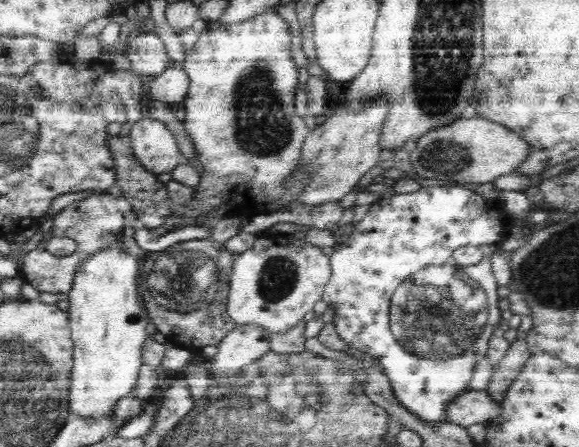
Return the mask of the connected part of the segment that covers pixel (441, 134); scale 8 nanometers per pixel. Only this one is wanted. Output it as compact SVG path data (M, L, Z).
M475 115L461 118L447 127L425 132L410 153L413 172L425 179L443 179L449 183L487 183L501 175L513 173L528 156L529 145L507 127Z

